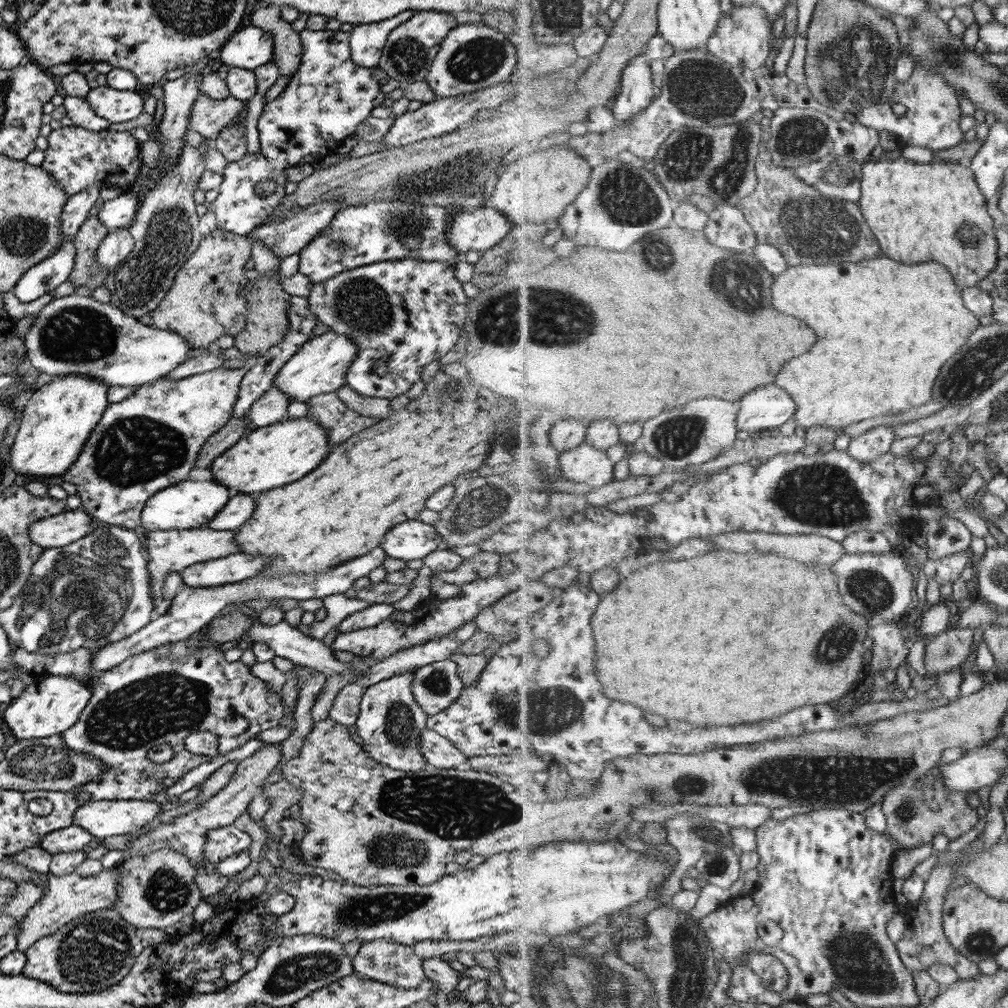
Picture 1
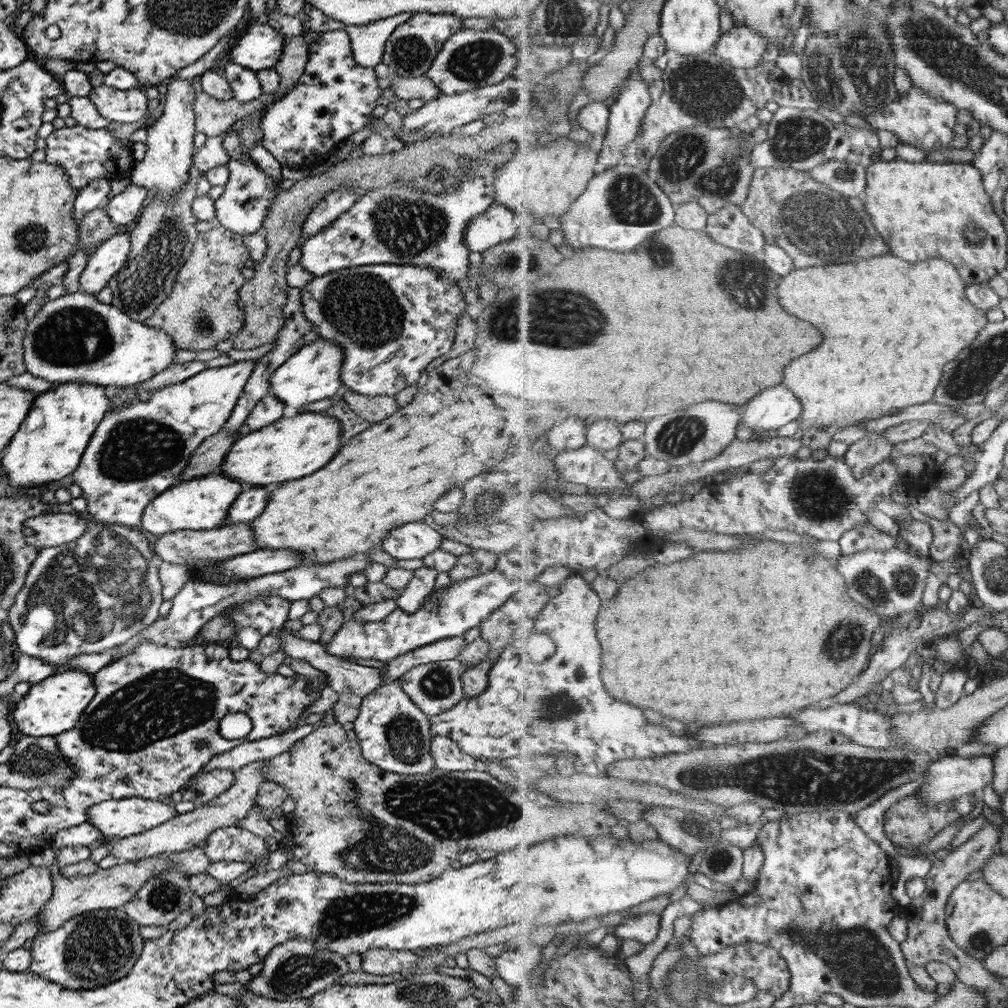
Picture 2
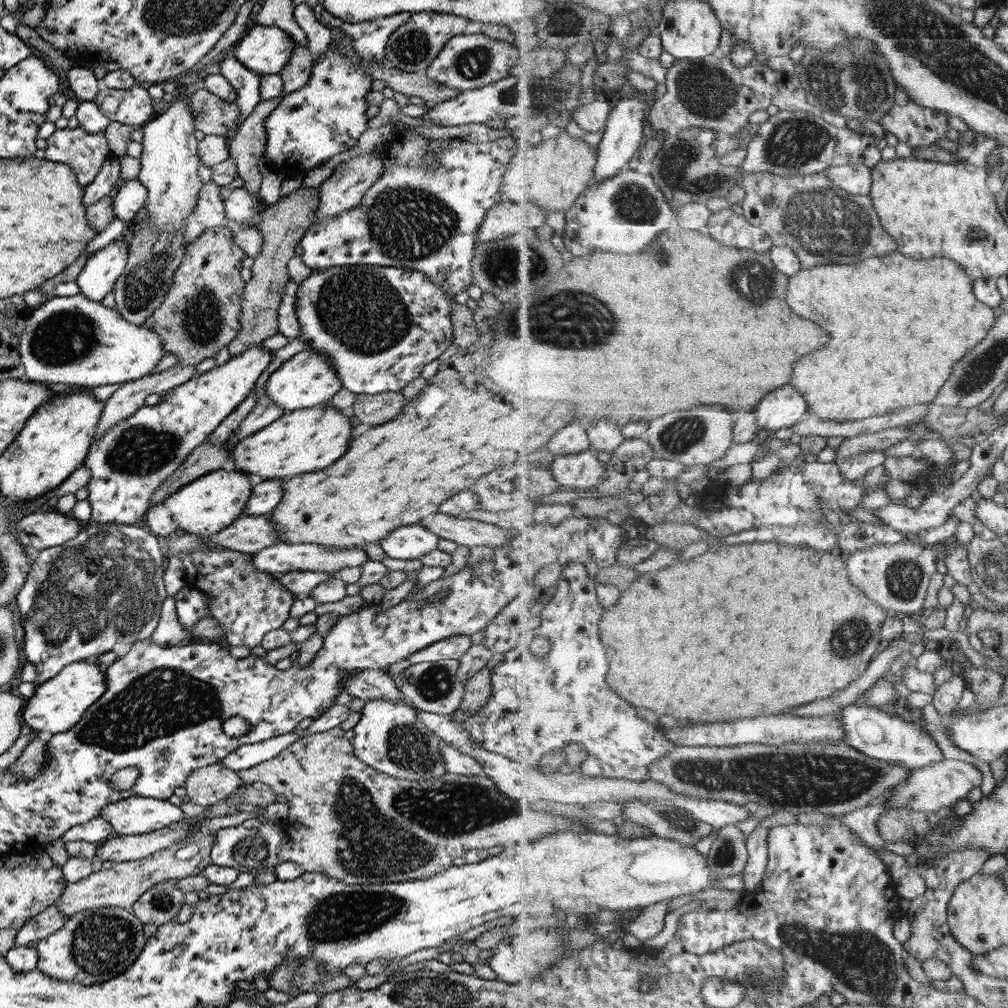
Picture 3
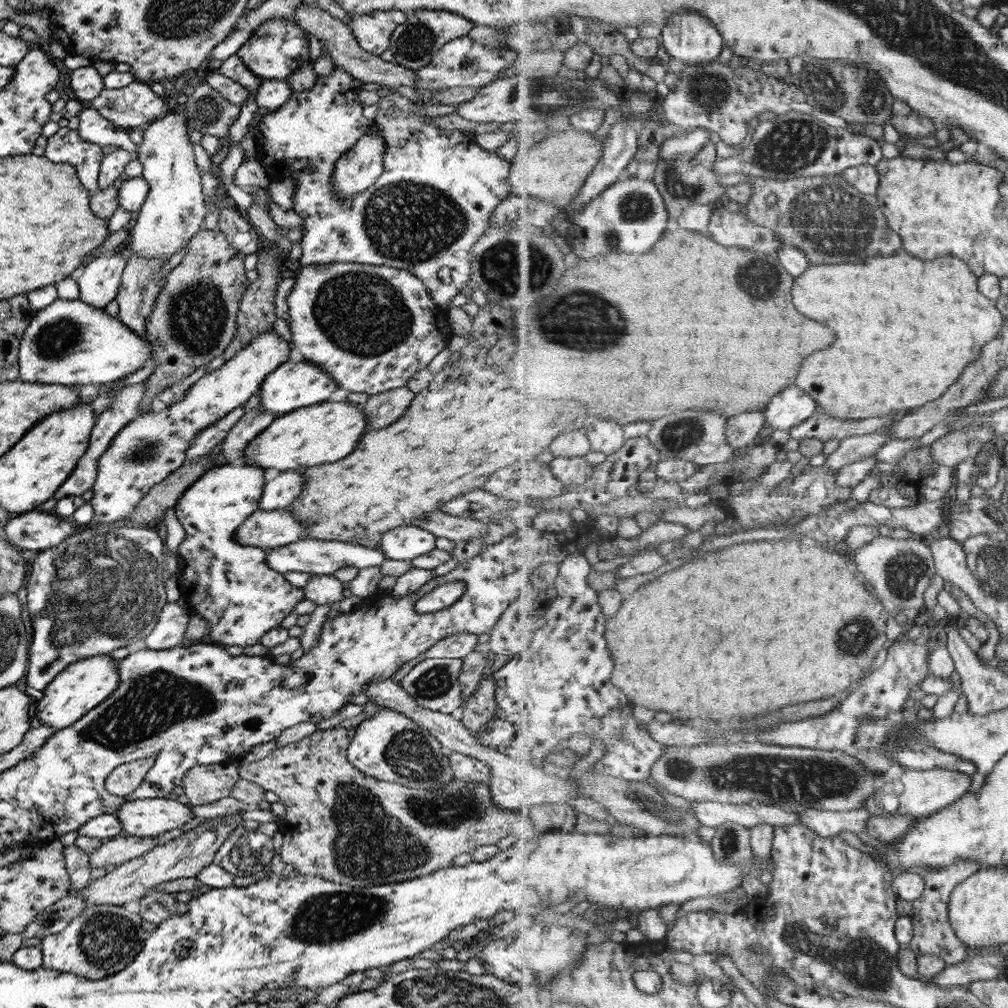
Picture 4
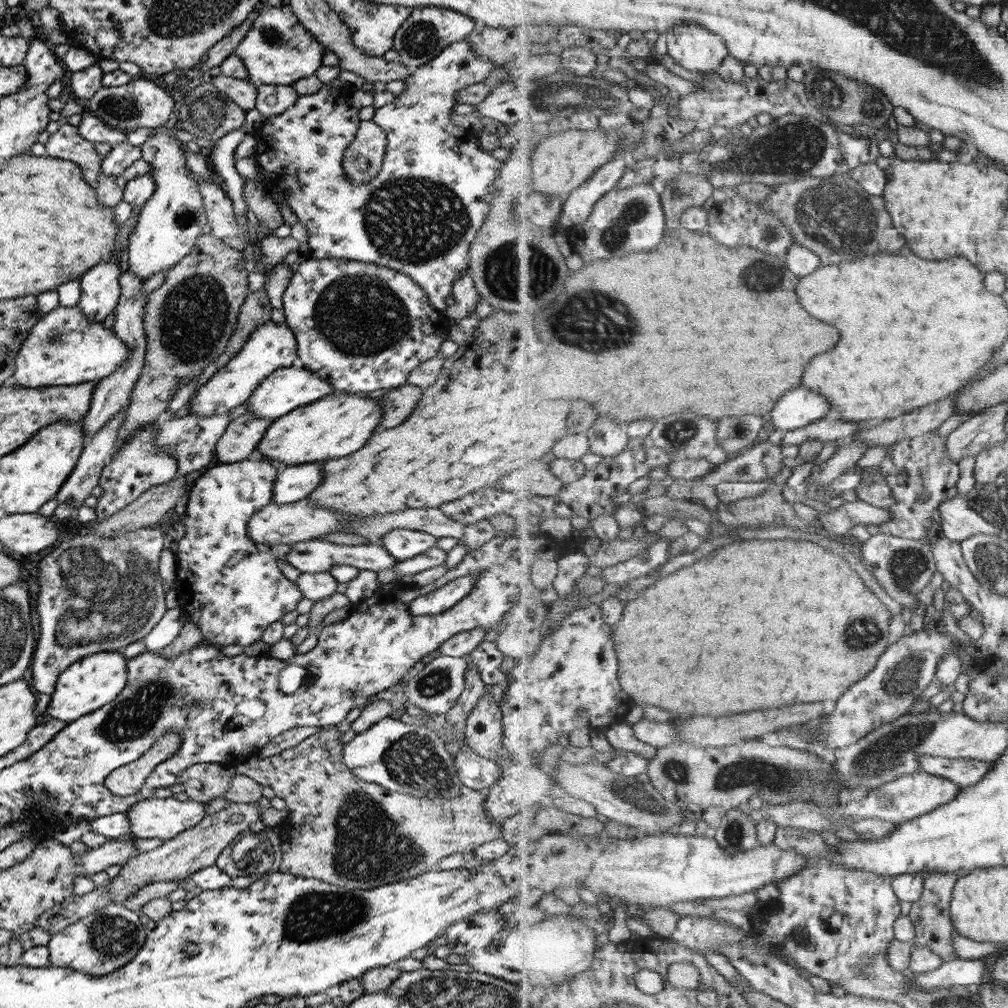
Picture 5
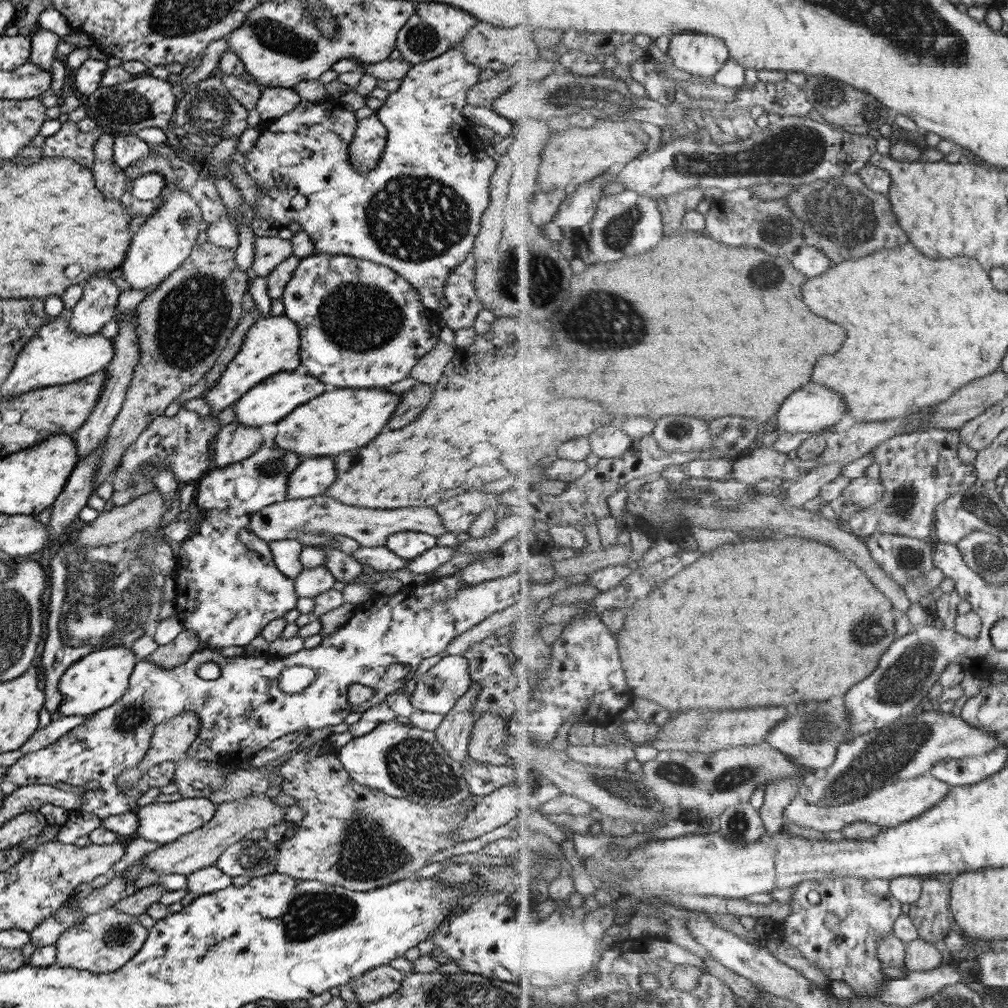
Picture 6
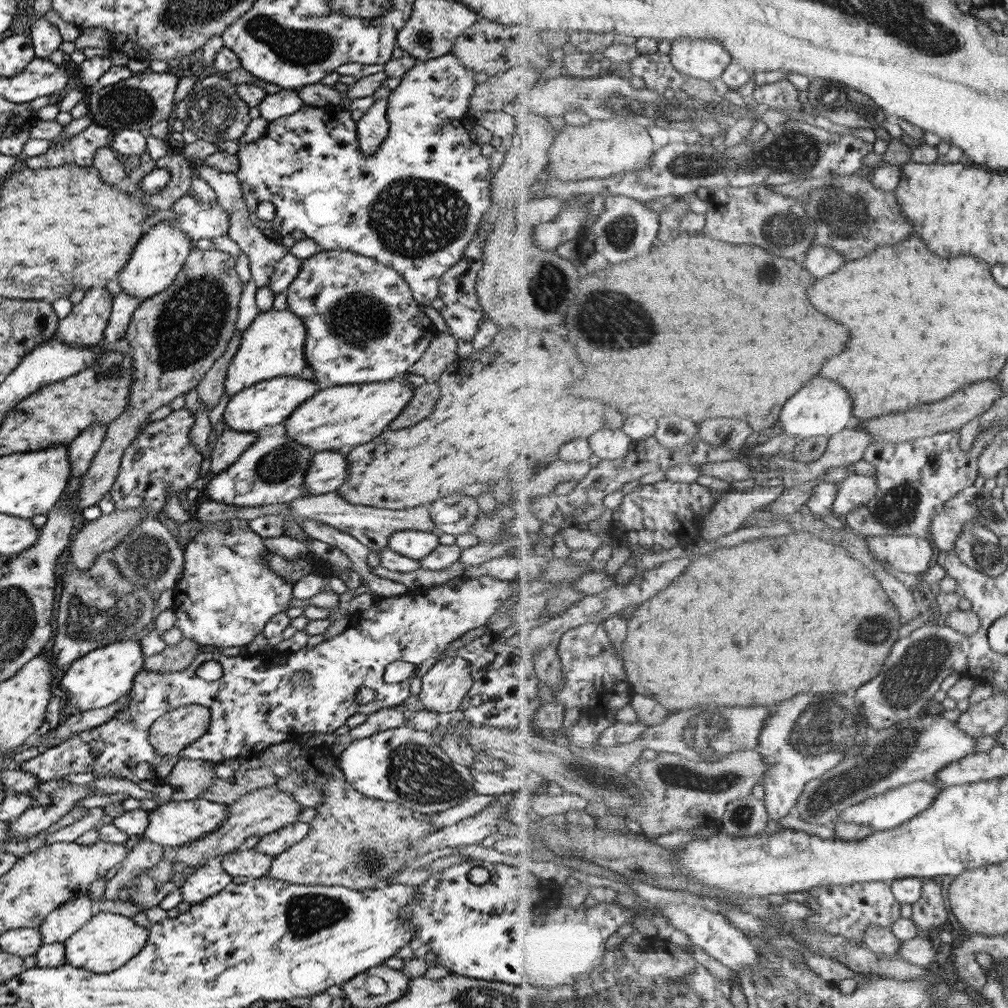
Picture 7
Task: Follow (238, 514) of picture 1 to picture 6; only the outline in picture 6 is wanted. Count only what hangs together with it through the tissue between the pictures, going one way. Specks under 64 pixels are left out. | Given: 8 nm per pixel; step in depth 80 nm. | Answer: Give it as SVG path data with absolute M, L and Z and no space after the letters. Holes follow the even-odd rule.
M328 455L304 457L293 468L286 483L286 499L309 498L321 495L335 482L334 459Z

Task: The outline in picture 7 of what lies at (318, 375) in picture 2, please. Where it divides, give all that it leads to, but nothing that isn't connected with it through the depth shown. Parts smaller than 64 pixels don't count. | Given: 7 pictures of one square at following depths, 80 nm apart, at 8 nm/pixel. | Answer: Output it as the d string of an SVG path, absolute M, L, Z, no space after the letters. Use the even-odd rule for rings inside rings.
M276 376L272 379L262 380L229 397L222 419L225 422L225 427L229 427L231 430L256 433L257 430L261 430L265 426L281 424L294 408L311 398L317 391L318 387L313 380L308 381L299 377Z

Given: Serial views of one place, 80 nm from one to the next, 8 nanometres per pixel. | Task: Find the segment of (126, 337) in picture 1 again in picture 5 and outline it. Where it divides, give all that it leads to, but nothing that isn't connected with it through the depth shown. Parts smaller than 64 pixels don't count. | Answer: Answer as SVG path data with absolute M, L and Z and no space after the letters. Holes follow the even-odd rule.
M57 305L41 315L31 326L27 338L18 348L12 378L8 383L25 388L42 386L58 387L98 382L115 369L130 355L126 347L110 327L110 321L90 321L75 305Z

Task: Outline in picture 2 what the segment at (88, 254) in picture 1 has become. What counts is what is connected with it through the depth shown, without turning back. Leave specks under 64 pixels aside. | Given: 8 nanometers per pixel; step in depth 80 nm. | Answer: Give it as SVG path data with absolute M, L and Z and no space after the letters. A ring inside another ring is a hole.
M105 205L99 206L82 216L75 249L89 250L91 254L99 243L111 235L115 235L118 231L118 228L111 223L111 219L105 213Z

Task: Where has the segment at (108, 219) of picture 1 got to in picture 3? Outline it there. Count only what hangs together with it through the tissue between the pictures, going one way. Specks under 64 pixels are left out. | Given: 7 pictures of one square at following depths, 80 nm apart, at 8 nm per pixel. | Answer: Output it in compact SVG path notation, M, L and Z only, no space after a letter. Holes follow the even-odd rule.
M129 179L113 193L113 215L129 227L143 212L146 188L135 179Z

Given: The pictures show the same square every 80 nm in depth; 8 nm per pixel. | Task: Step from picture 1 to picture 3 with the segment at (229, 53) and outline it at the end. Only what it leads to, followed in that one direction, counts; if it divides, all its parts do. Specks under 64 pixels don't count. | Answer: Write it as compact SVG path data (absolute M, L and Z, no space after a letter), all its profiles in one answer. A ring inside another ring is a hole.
M253 25L232 46L230 54L258 75L278 74L297 44L274 26Z

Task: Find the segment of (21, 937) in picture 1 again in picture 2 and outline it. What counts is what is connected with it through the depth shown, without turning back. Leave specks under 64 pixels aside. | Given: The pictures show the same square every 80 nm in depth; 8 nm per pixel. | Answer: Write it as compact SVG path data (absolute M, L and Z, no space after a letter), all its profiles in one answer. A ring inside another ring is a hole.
M198 844L195 848L183 852L160 853L135 861L117 862L107 869L98 867L95 872L85 876L65 878L59 871L55 870L55 864L50 865L48 872L50 872L52 893L48 902L44 902L35 914L40 926L42 926L42 933L51 932L59 928L66 920L87 911L121 908L149 877L169 868L177 867L185 871L188 876L205 873L210 862L203 847L204 844Z

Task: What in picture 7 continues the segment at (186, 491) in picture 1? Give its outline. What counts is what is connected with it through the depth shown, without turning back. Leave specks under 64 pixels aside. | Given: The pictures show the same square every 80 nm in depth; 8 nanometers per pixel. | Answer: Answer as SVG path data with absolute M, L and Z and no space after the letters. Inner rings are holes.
M286 434L263 436L244 450L233 464L215 476L207 477L200 484L208 500L232 506L263 506L291 502L293 499L309 497L304 490L303 476L313 454L310 448L292 442ZM245 521L228 522L230 529L226 533L203 527L190 541L184 541L182 575L172 589L171 609L177 620L174 625L182 636L199 646L212 646L218 651L227 646L241 647L249 644L272 616L288 609L287 604L292 598L292 584L268 567L268 560L264 557L268 550L263 546L262 538L248 533Z

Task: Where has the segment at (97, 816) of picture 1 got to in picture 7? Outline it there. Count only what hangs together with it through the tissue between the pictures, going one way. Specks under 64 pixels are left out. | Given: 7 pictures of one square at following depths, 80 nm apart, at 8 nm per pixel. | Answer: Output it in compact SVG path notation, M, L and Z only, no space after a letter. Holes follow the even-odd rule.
M199 797L188 801L169 801L153 808L151 812L147 812L149 824L143 830L142 838L168 848L176 847L217 830L217 826L221 826L225 822L225 818L227 818L225 804L217 804Z

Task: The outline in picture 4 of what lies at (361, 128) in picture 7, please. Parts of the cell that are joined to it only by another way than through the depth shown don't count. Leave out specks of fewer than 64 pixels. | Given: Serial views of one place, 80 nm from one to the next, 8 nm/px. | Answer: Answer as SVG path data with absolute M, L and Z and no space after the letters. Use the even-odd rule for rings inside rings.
M368 127L334 162L330 184L335 195L349 201L349 198L364 192L382 173L382 158L386 143L381 132L369 137Z

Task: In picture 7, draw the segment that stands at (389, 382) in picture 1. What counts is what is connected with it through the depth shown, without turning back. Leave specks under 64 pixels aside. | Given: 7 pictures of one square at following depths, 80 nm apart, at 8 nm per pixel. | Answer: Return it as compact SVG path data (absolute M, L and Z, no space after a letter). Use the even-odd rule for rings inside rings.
M320 250L301 261L297 276L284 293L286 309L305 327L303 356L313 372L313 380L328 380L331 385L383 382L402 376L417 362L437 332L395 270L355 252Z

